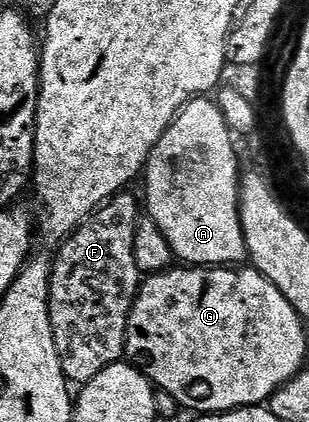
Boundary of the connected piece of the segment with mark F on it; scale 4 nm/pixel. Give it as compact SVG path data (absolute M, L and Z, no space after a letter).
M132 192L118 193L59 243L60 251L51 259L50 328L69 383L94 380L102 368L125 357L126 328L142 281L138 264L134 264L134 232L141 217L141 203L136 203Z

